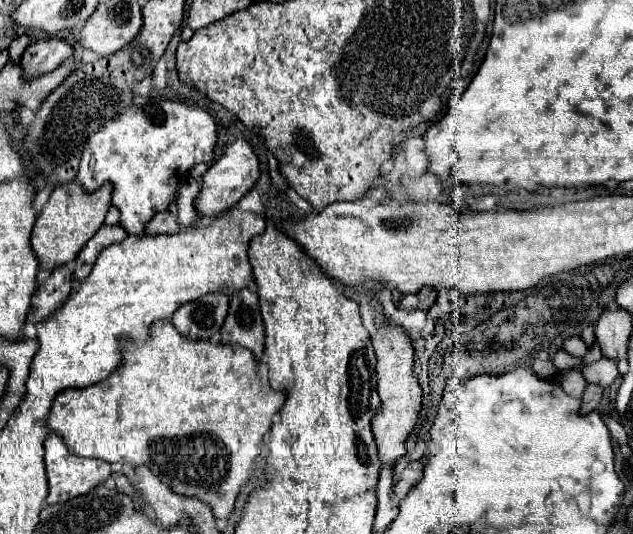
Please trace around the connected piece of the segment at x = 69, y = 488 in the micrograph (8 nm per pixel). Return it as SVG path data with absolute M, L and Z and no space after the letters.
M50 433L44 441L44 463L46 463L46 475L48 475L48 485L50 485L50 493L48 493L48 503L64 503L72 497L84 495L90 489L94 489L98 483L106 481L112 471L110 471L110 463L108 461L100 461L100 459L84 459L84 457L76 457L68 451L64 439L60 439L60 435Z

